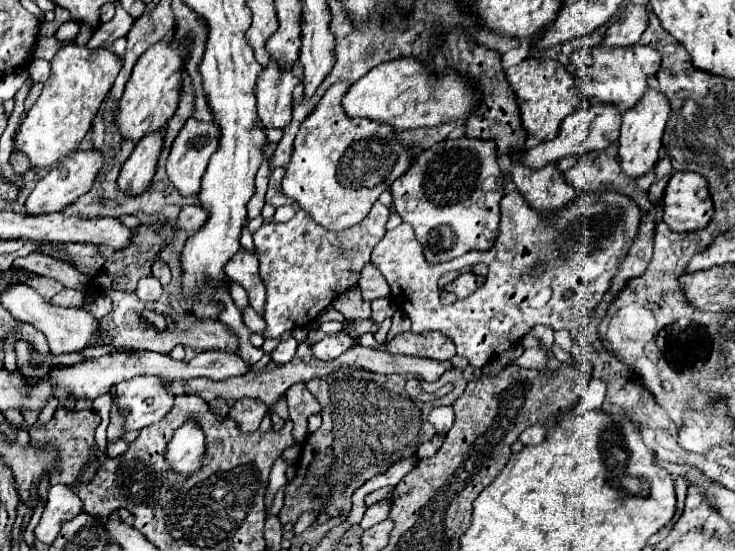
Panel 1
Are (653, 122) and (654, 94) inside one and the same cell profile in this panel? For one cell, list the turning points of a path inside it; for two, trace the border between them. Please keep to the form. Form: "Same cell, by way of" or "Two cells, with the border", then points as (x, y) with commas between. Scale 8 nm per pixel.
Same cell, by way of (661, 115)

